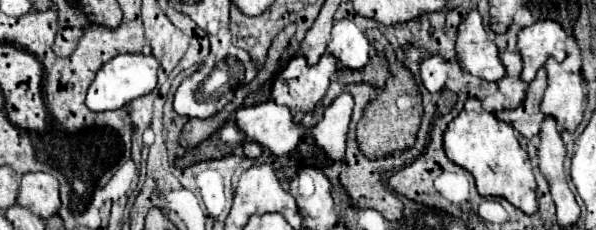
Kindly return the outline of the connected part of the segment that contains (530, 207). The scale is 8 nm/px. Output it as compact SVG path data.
M469 98L461 114L449 124L443 136L445 154L457 166L469 170L475 178L477 192L481 196L497 196L511 202L515 208L525 214L533 214L537 210L535 200L535 178L531 172L531 162L527 152L519 146L517 132L511 124L499 120L495 114L485 112L479 98Z

